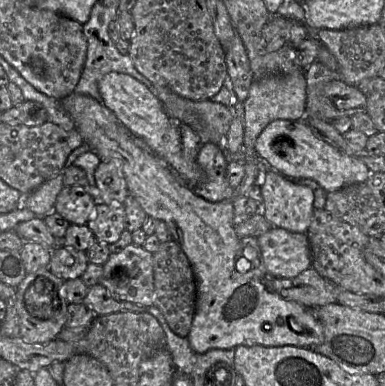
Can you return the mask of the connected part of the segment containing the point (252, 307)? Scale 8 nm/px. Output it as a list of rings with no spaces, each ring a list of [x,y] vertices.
[[[76,92],[59,100],[74,121],[75,128],[83,138],[83,143],[89,145],[90,150],[95,152],[101,161],[112,161],[120,167],[129,195],[138,201],[148,216],[166,223],[172,240],[180,245],[190,261],[197,281],[197,306],[188,335],[190,347],[194,352],[204,354],[212,349],[230,350],[237,346],[255,345],[311,348],[324,341],[323,325],[313,309],[286,300],[266,286],[266,279],[263,280],[266,278],[267,268],[262,257],[259,259],[258,268],[251,266],[249,272],[243,274],[236,271],[235,263],[240,238],[233,226],[234,197],[221,202],[210,202],[195,194],[179,179],[175,170],[165,160],[152,150],[140,148],[134,142],[132,133],[101,101]]]

